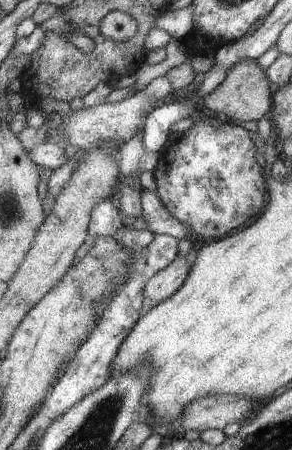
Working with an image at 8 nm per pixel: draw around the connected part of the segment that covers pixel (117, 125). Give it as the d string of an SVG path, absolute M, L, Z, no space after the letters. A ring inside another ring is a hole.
M157 77L149 85L143 87L141 91L123 99L123 101L112 104L103 103L87 109L82 108L73 113L63 114L57 127L49 129L45 133L45 141L62 148L73 145L79 149L86 149L91 143L101 139L119 139L119 141L127 142L142 127L147 113L157 108L157 105L168 101L173 96L173 92L165 77Z

